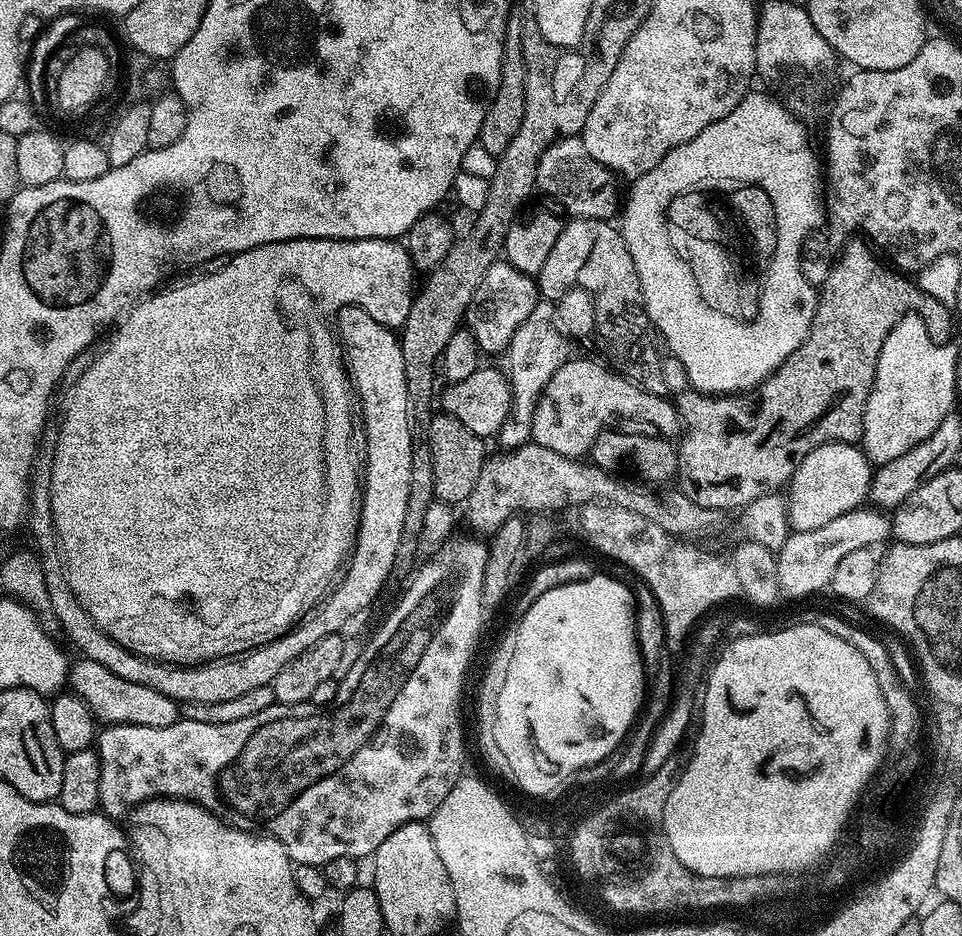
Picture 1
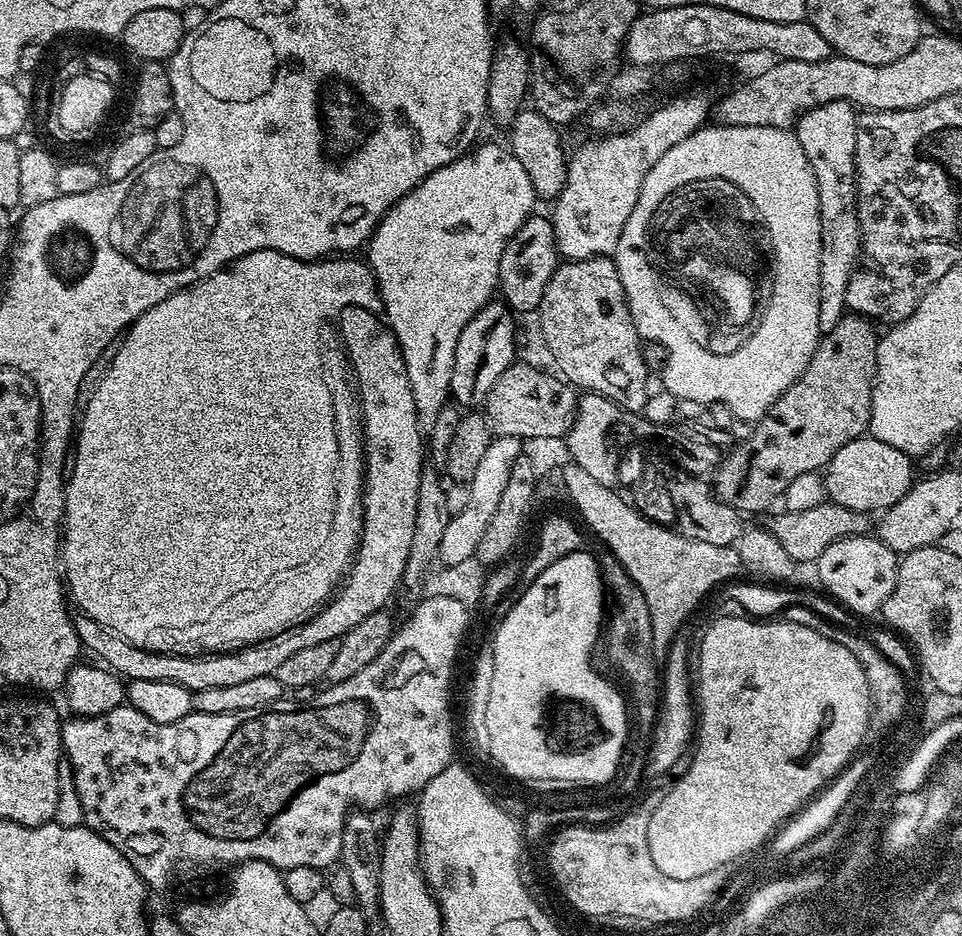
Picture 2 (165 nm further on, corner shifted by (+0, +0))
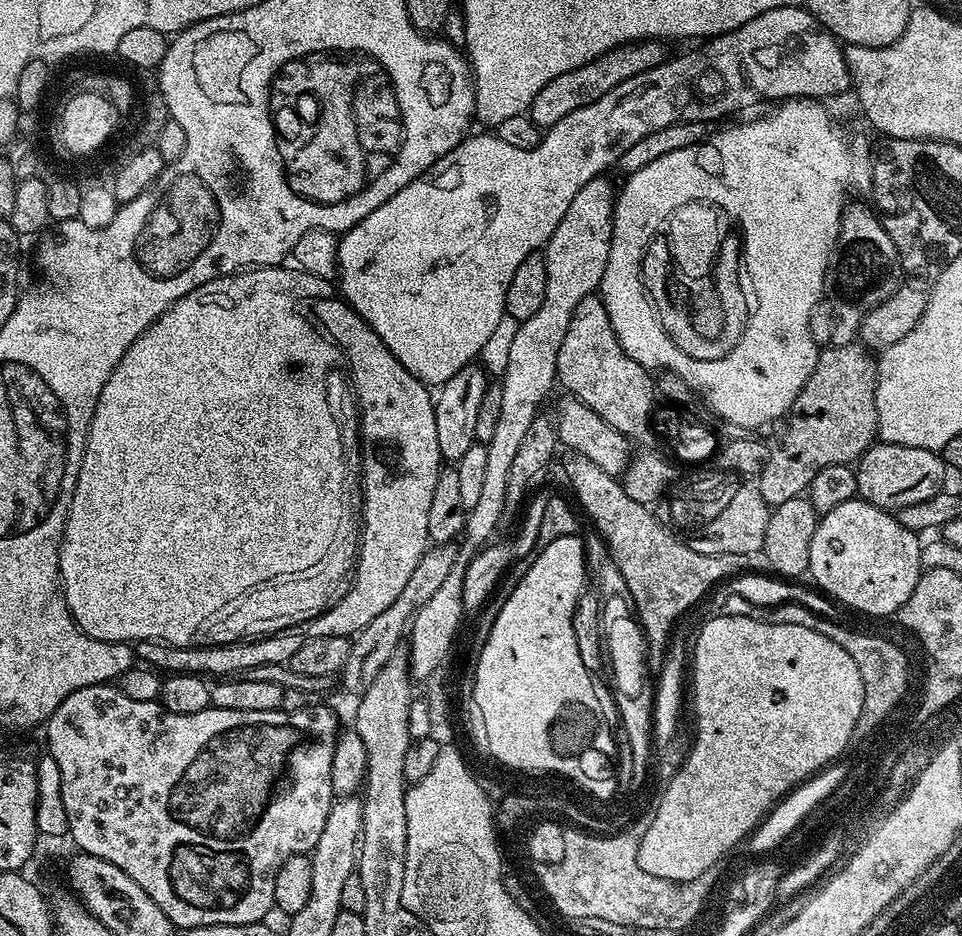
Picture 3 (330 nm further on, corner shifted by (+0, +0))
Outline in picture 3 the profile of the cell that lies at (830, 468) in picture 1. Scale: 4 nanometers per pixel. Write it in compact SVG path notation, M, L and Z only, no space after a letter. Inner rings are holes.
M873 443L855 465L856 495L885 510L897 510L923 502L941 491L946 465L937 453L914 446Z

